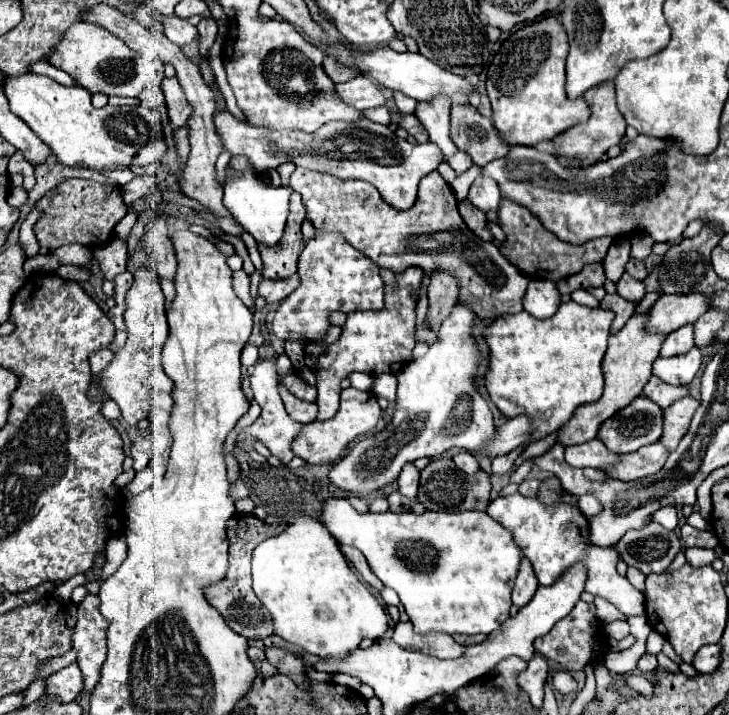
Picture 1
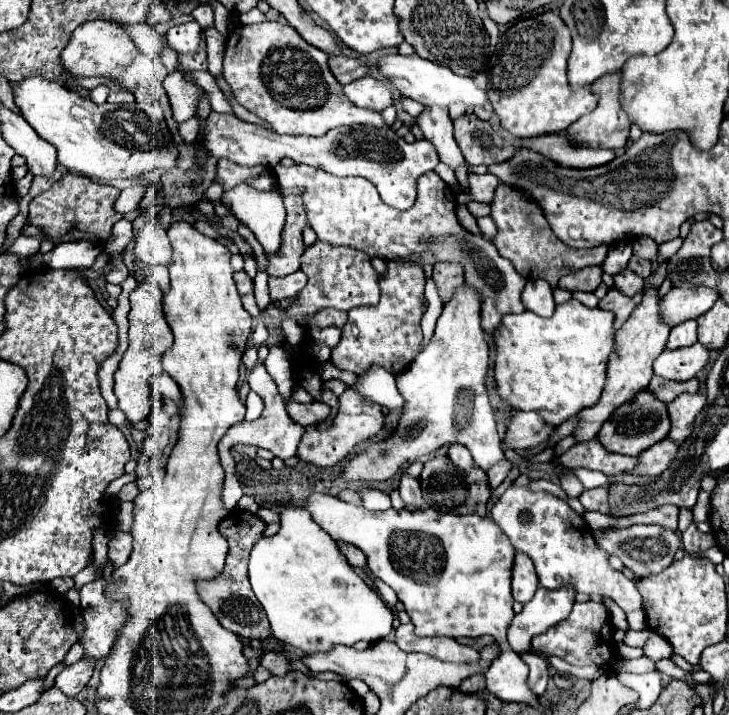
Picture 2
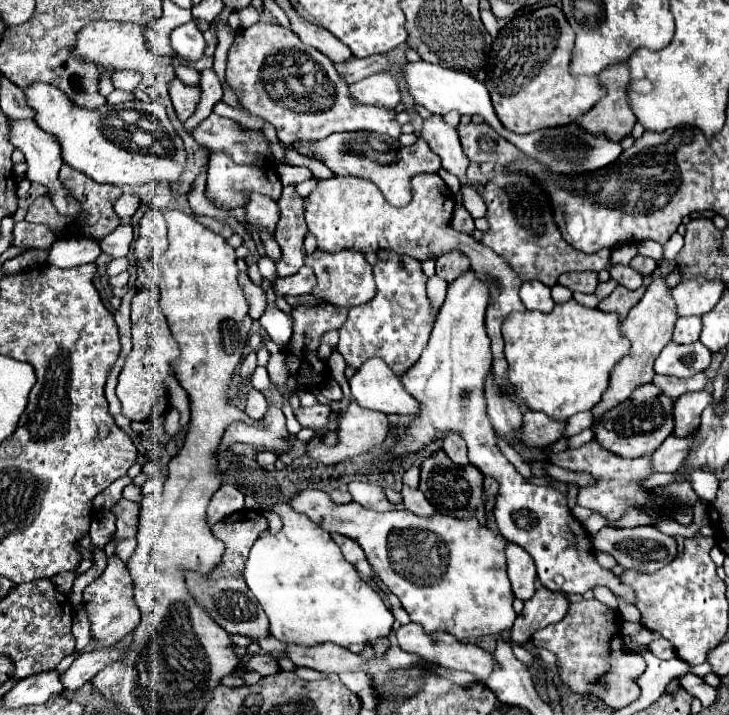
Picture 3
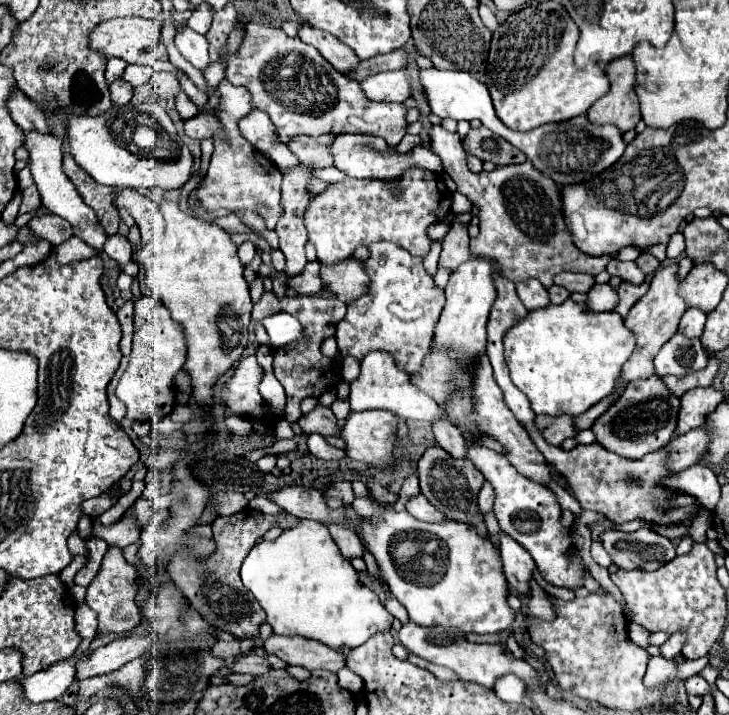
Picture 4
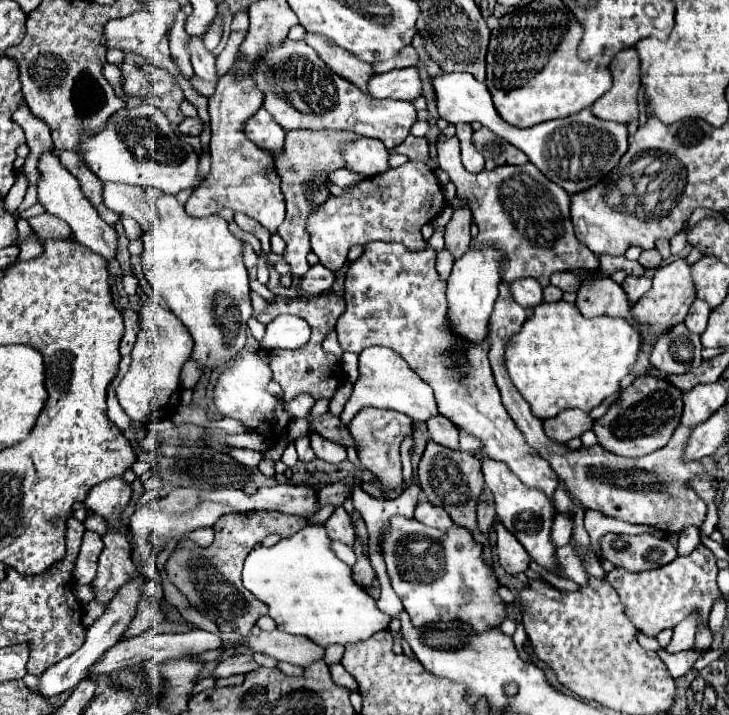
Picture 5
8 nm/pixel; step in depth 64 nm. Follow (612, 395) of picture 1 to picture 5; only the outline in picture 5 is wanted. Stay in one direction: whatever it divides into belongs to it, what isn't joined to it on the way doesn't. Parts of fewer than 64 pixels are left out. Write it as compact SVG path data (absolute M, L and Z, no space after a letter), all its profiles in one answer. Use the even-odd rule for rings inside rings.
M682 258L670 262L654 272L652 288L636 302L636 306L632 306L632 320L634 320L634 326L638 328L638 332L642 334L642 348L640 348L640 356L638 356L636 364L632 366L630 374L634 374L634 376L650 374L652 364L648 360L648 352L652 350L652 340L656 340L656 336L662 336L664 332L668 332L668 328L674 328L676 324L680 324L692 302L694 302L694 286L692 286L692 278L690 278L690 266Z

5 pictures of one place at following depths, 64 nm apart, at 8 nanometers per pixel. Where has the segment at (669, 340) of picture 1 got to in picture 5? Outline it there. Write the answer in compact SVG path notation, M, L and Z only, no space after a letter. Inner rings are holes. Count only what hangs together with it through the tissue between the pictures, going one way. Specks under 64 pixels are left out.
M694 300L694 304L692 304L690 310L688 310L688 316L684 318L684 326L686 326L690 332L702 334L702 332L706 330L708 314L710 314L708 304L702 302L702 300Z

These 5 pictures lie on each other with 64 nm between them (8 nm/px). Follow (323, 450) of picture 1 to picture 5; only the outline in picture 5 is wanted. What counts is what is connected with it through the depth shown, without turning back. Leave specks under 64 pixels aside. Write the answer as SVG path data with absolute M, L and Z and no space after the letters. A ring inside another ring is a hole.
M362 408L350 422L348 430L356 440L356 452L360 462L376 474L380 486L384 490L400 490L402 488L402 464L400 464L400 442L406 436L412 436L412 420L394 410L380 408Z

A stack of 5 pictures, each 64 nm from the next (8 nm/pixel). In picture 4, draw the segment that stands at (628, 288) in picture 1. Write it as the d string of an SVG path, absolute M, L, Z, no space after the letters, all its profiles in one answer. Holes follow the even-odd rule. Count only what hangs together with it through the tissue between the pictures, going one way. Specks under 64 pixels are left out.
M612 258L610 260L610 264L608 264L608 274L610 276L618 276L618 278L622 278L624 282L630 282L630 284L642 284L644 282L644 274L642 274L642 270L634 264L634 262L620 262L620 260L616 260L616 258Z

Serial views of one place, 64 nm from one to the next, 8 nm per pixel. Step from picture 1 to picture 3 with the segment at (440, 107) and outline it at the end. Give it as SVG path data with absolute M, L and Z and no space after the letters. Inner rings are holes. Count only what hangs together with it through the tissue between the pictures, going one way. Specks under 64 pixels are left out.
M432 114L430 118L424 120L420 136L430 144L432 152L436 152L442 158L442 168L446 168L448 172L458 176L460 182L464 182L468 158L460 150L460 140L458 140L456 128L446 124L442 116Z

